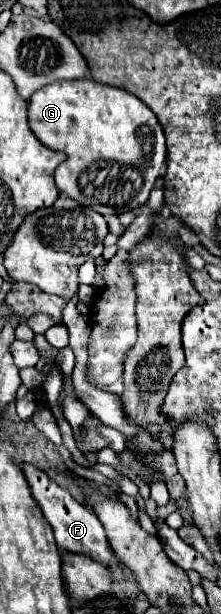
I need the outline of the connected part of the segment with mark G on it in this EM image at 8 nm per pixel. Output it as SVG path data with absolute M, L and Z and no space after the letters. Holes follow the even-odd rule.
M91 79L57 81L35 91L29 99L29 127L45 147L63 151L67 155L67 161L55 169L57 189L101 215L119 215L129 209L141 209L147 203L157 177L161 175L161 167L167 155L165 133L155 113L135 95ZM93 163L101 163L101 179L95 179L95 185L87 183L81 187L79 177Z

